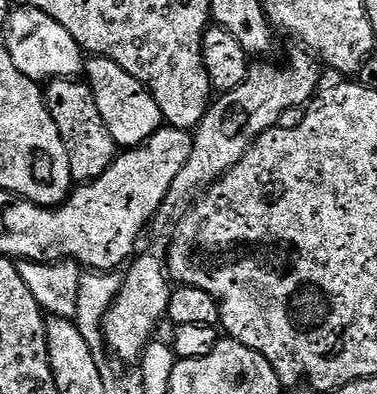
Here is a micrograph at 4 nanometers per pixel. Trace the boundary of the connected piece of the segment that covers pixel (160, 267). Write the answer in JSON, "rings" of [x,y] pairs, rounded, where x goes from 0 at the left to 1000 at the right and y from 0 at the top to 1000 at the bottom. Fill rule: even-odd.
{"rings":[[[401,640],[382,650],[361,647],[334,690],[337,703],[324,703],[310,756],[273,810],[273,868],[281,891],[294,891],[308,904],[308,916],[329,914],[332,921],[355,926],[379,901],[390,871],[414,850],[411,830],[419,827],[422,810],[430,815],[443,799],[459,721],[435,652],[408,650]]]}

